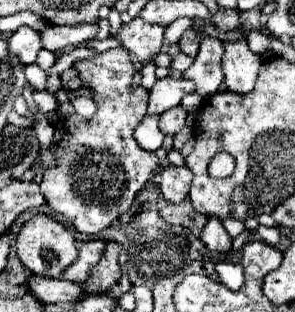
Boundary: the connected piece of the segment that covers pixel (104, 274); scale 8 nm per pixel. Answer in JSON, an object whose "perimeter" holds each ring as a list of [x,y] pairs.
{"perimeter":[[[108,242],[104,256],[94,266],[92,274],[88,276],[88,280],[84,284],[86,294],[102,294],[102,292],[110,290],[114,284],[118,284],[118,280],[122,276],[120,266],[118,266],[118,254],[120,254],[120,246],[116,242]]]}

